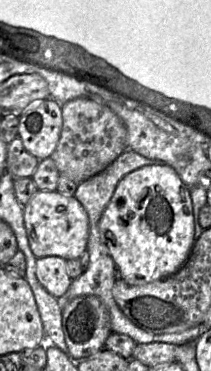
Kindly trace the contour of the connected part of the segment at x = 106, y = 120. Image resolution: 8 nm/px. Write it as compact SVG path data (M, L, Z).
M86 98L70 100L62 105L62 119L60 138L50 158L60 176L77 184L103 171L127 149L126 129L121 119L106 106Z

